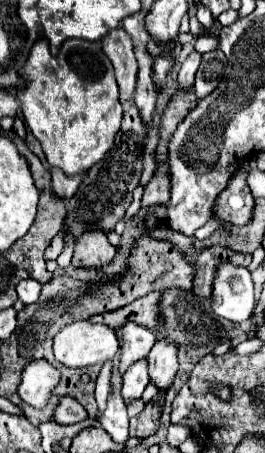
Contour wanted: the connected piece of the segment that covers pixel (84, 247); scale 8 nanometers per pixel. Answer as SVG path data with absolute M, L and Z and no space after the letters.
M87 232L79 244L75 244L73 266L89 268L89 266L103 266L109 264L115 256L115 248L107 240L105 232Z

